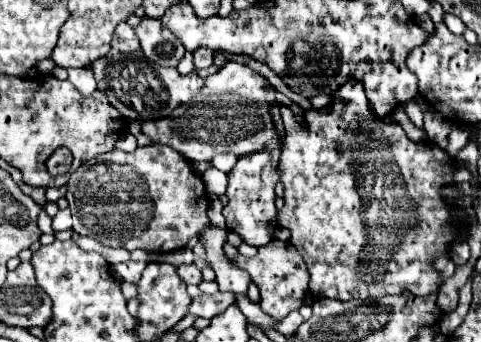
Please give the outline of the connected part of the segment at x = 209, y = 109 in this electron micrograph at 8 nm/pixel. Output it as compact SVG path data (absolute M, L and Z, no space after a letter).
M228 62L216 74L208 76L204 88L200 90L200 98L200 102L194 100L192 112L144 122L144 134L150 136L152 142L172 146L176 152L192 162L212 160L216 154L222 152L232 152L240 158L268 150L270 162L272 166L276 166L280 158L280 140L272 120L272 106L276 104L290 108L292 112L296 112L296 120L304 124L304 110L296 102L276 92L262 74L238 62Z

